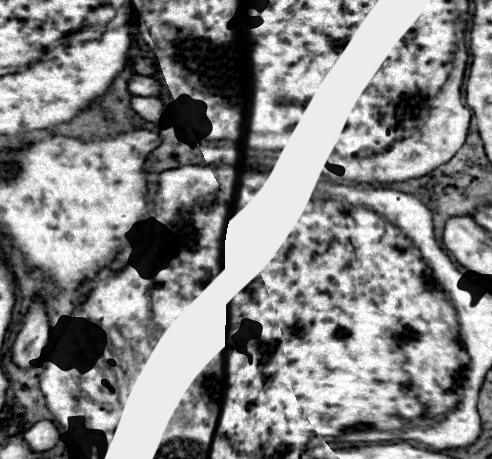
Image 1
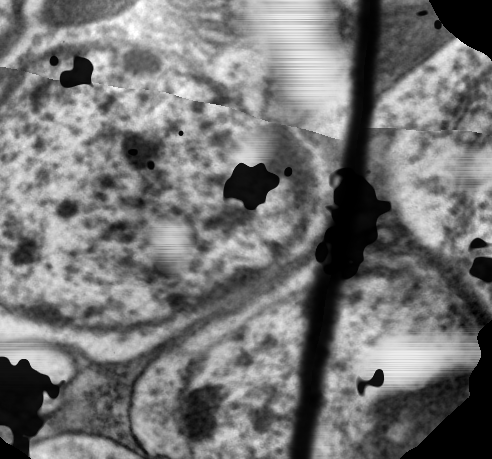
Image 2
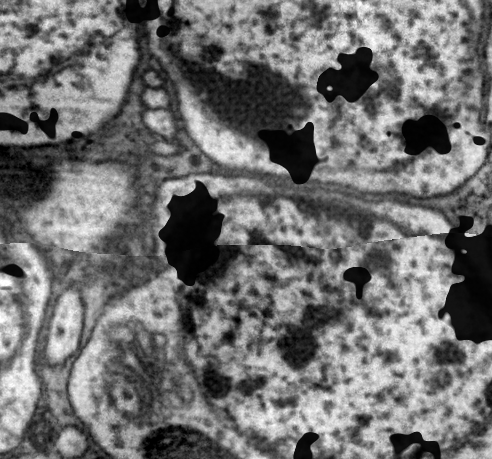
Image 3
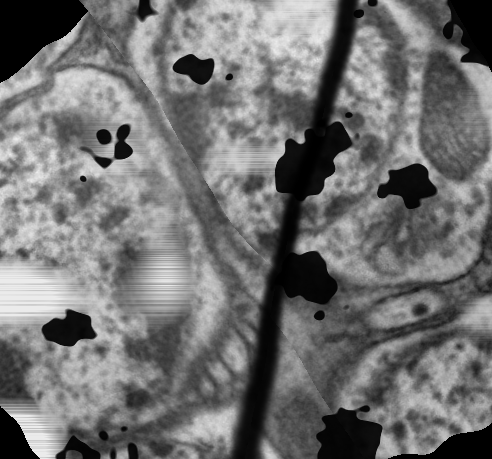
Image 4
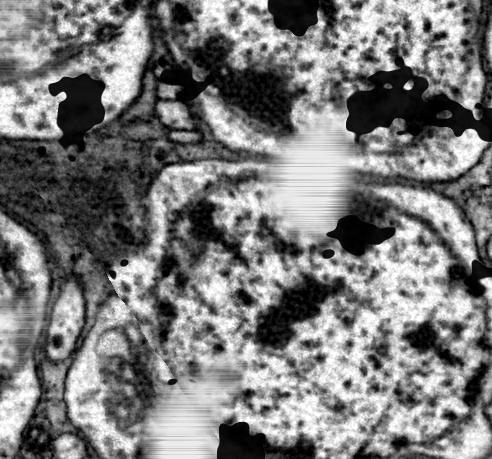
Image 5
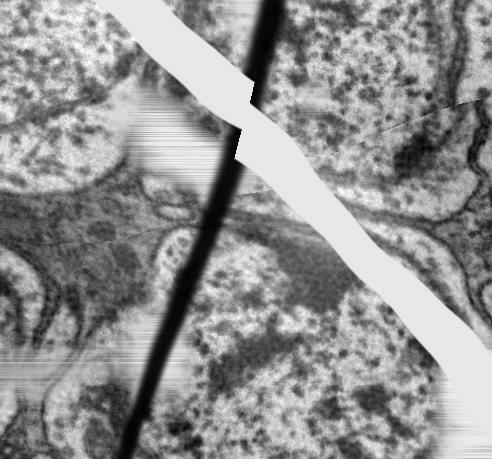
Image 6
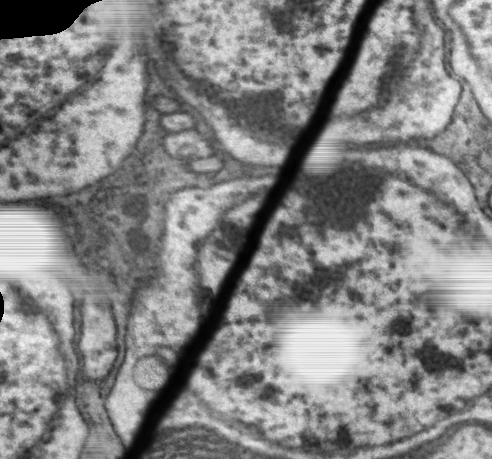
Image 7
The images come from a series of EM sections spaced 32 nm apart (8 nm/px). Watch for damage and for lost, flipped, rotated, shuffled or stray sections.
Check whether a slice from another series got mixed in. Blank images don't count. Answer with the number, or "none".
none

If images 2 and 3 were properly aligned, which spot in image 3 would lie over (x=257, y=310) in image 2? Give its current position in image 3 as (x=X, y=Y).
(x=322, y=174)

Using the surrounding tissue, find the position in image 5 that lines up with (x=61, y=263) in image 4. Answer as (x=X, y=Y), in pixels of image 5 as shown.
(x=327, y=32)

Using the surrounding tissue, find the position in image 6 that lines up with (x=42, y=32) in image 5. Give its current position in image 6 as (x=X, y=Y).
(x=25, y=84)

